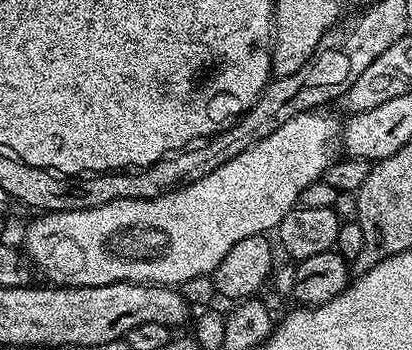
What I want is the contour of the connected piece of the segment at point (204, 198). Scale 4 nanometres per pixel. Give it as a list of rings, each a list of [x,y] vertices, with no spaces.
[[[311,111],[288,119],[288,123],[284,123],[284,127],[272,131],[272,135],[268,135],[268,139],[260,139],[260,143],[248,147],[248,151],[240,151],[240,155],[236,155],[236,159],[228,159],[228,163],[224,163],[224,167],[216,167],[216,171],[208,171],[208,175],[204,175],[204,179],[196,179],[185,185],[180,185],[178,188],[171,189],[170,192],[159,197],[153,197],[152,199],[116,199],[112,203],[104,203],[100,207],[92,207],[84,211],[60,211],[59,213],[42,213],[35,216],[38,218],[26,229],[25,256],[31,266],[37,272],[39,269],[50,280],[47,282],[54,287],[60,285],[96,287],[97,285],[111,285],[112,283],[124,283],[125,281],[131,281],[137,285],[181,287],[188,279],[213,274],[215,267],[220,263],[220,259],[224,259],[224,255],[228,255],[228,251],[232,251],[232,247],[236,247],[236,243],[240,243],[240,239],[248,239],[255,235],[266,235],[277,230],[278,224],[284,219],[284,215],[292,212],[301,202],[302,193],[307,187],[322,180],[325,169],[335,162],[334,141],[336,145],[340,137],[340,121],[337,121],[334,117],[318,116],[322,115]]]

